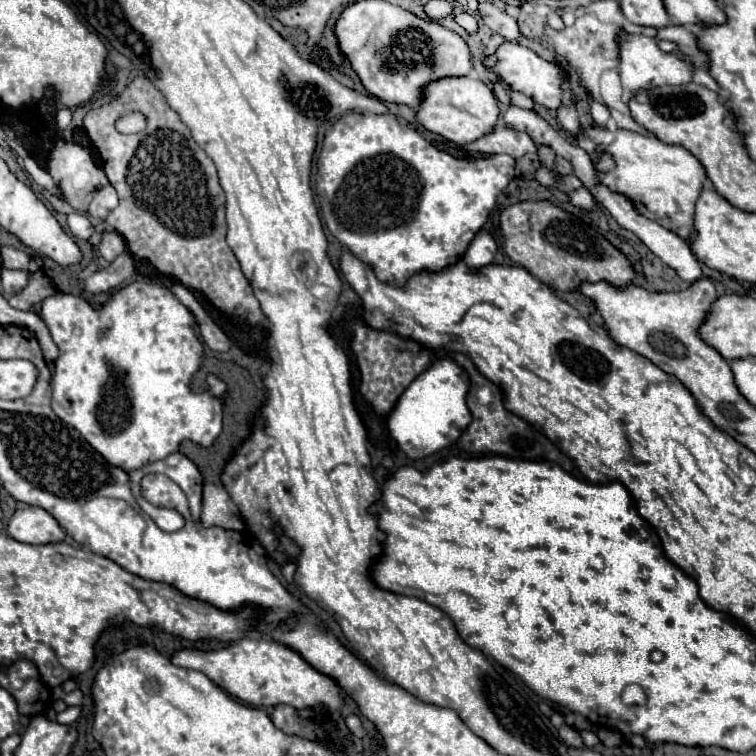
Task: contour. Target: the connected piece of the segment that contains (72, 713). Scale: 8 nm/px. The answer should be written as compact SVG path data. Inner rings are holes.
M78 706L68 707L65 711L56 715L56 721L64 725L71 725L82 716L82 708Z

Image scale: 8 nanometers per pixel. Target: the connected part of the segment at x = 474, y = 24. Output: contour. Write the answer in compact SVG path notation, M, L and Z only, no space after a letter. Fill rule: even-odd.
M460 13L460 15L456 15L456 23L466 31L468 37L474 37L474 35L478 33L478 21L476 21L476 17L470 15L470 13Z

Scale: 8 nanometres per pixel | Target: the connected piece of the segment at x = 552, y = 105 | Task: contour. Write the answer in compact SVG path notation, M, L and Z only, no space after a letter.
M504 41L492 55L482 59L482 65L490 73L498 75L498 79L502 83L506 83L510 89L520 91L520 93L532 97L536 105L542 105L546 109L558 109L560 107L560 95L562 95L560 93L560 77L558 77L560 69L556 65L544 61L542 57L538 57L532 49L522 47L518 43Z

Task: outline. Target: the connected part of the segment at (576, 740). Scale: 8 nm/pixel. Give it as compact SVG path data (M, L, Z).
M564 725L564 727L560 729L560 737L562 737L562 741L564 741L566 745L570 745L570 747L578 747L578 749L582 749L582 747L584 747L580 733L578 733L576 729L568 727L568 725Z

